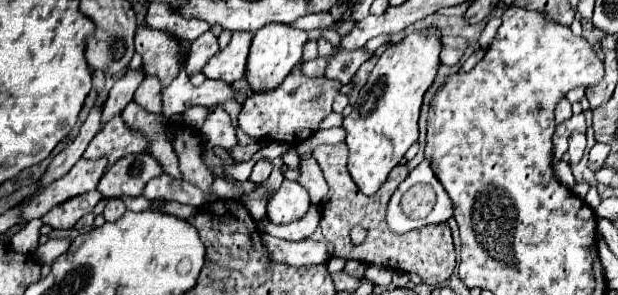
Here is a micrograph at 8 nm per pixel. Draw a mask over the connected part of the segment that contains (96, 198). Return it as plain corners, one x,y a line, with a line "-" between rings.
91,191
85,195
79,195
75,199
69,199
67,203
61,203
59,207
51,209
41,221
53,229
73,229
75,223
91,213
95,209
95,205
101,201
103,197
99,195
99,191

